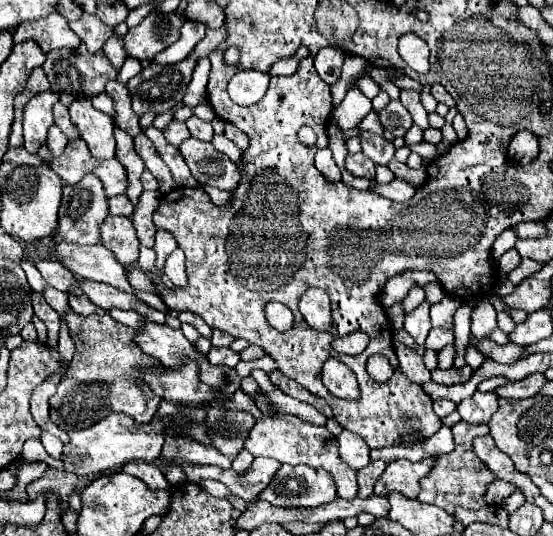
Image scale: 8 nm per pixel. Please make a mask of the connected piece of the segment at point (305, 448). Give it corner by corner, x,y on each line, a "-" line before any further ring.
262,413
262,417
258,417
252,427
252,433
248,433
248,441
244,443
244,447
254,457
272,457
278,459
280,463
290,465
304,463
310,467
322,467
332,473
338,487
338,497
342,499
356,497
356,469
348,469
348,465
340,461
340,453
336,449
336,437
324,425
312,425
296,415
286,413

